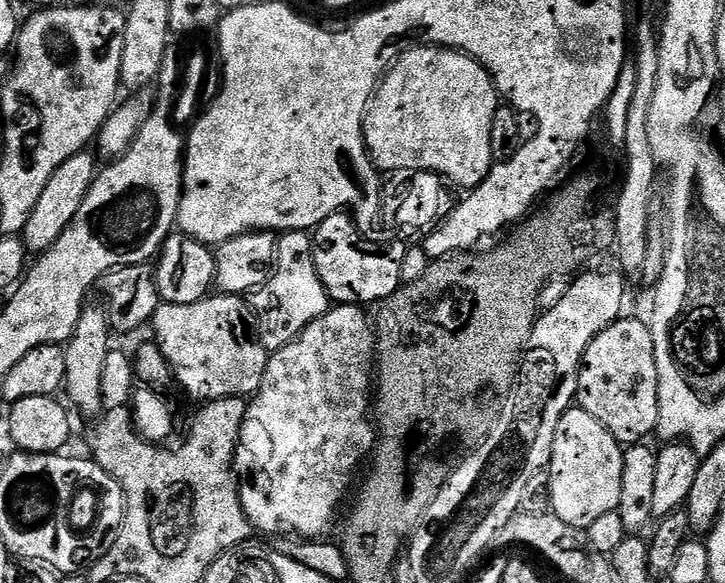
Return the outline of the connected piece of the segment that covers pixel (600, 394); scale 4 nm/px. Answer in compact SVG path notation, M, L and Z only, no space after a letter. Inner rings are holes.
M615 320L590 342L580 363L575 403L598 418L622 446L647 441L658 424L658 366L651 327L640 320Z

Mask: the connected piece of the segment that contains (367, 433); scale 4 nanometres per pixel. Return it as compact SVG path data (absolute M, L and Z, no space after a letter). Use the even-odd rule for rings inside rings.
M336 304L329 307L327 312L321 314L317 320L310 322L302 334L298 334L286 346L282 346L277 352L268 357L268 365L262 374L262 384L256 395L248 400L248 409L244 415L244 421L240 427L240 443L236 446L236 458L234 471L240 490L240 505L246 514L246 518L252 523L257 533L269 532L276 536L282 535L292 538L324 538L332 528L332 519L344 500L344 491L352 484L352 475L356 467L364 460L364 455L373 451L378 439L377 429L368 421L370 416L370 400L368 404L368 375L374 372L374 353L376 351L376 337L373 325L363 307L359 304Z

